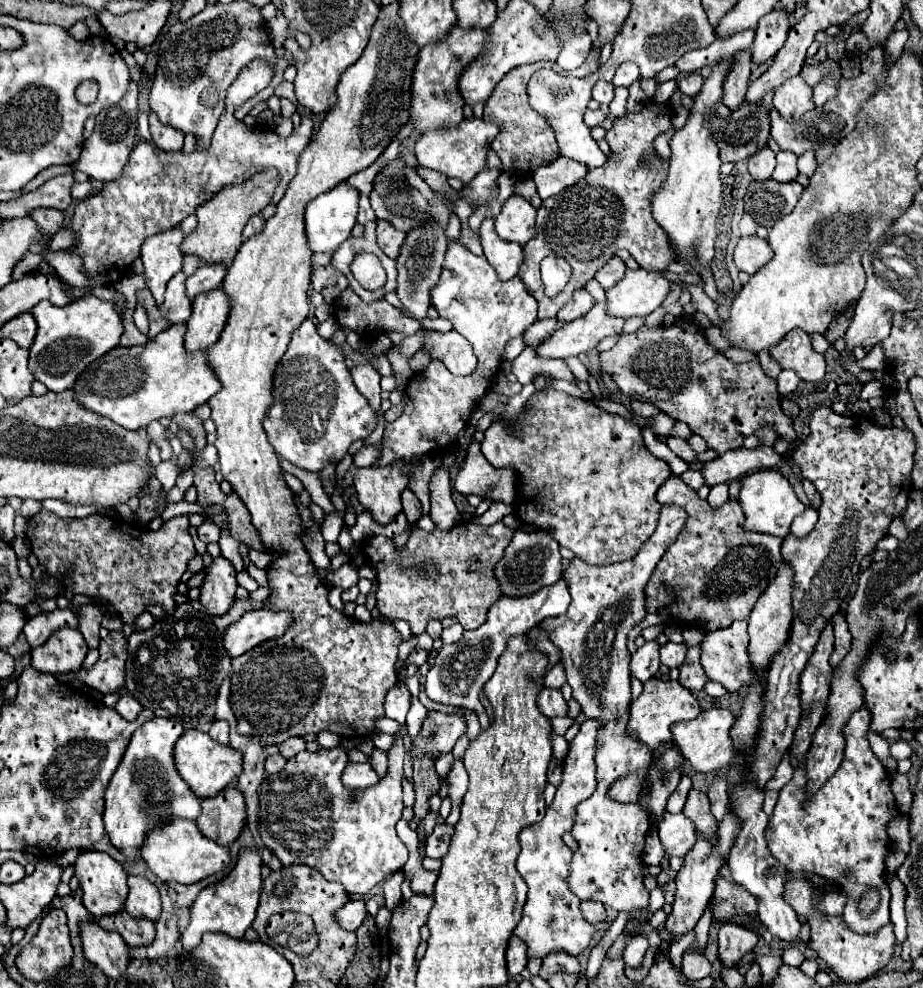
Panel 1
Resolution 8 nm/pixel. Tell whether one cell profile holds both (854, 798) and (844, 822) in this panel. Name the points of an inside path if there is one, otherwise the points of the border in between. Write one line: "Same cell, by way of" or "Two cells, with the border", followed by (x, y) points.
Same cell, by way of (850, 823)

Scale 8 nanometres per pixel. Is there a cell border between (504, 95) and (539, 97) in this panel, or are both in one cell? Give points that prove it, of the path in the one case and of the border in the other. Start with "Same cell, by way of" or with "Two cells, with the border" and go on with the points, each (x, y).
Two cells, with the border (560, 71), (542, 69), (530, 79), (528, 85), (529, 104), (548, 120), (549, 126), (555, 133), (556, 141), (560, 148), (560, 155)

